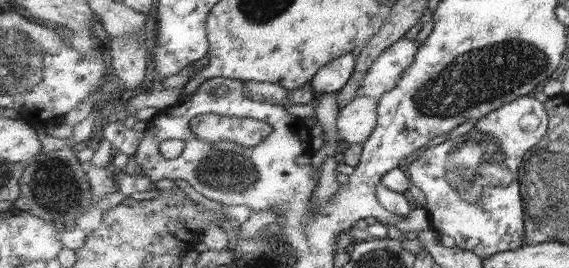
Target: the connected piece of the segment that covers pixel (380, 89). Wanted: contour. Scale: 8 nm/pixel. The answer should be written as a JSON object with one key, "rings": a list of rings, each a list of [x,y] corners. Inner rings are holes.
{"rings":[[[401,38],[372,65],[359,86],[359,96],[378,99],[390,92],[417,58],[422,40]]]}

